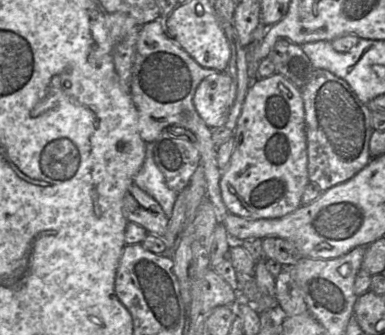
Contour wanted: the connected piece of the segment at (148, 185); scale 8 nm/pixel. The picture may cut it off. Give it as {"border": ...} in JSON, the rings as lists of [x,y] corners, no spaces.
{"border":[[[146,143],[145,159],[133,183],[154,198],[170,218],[178,193],[170,189],[153,156],[153,143]]]}

